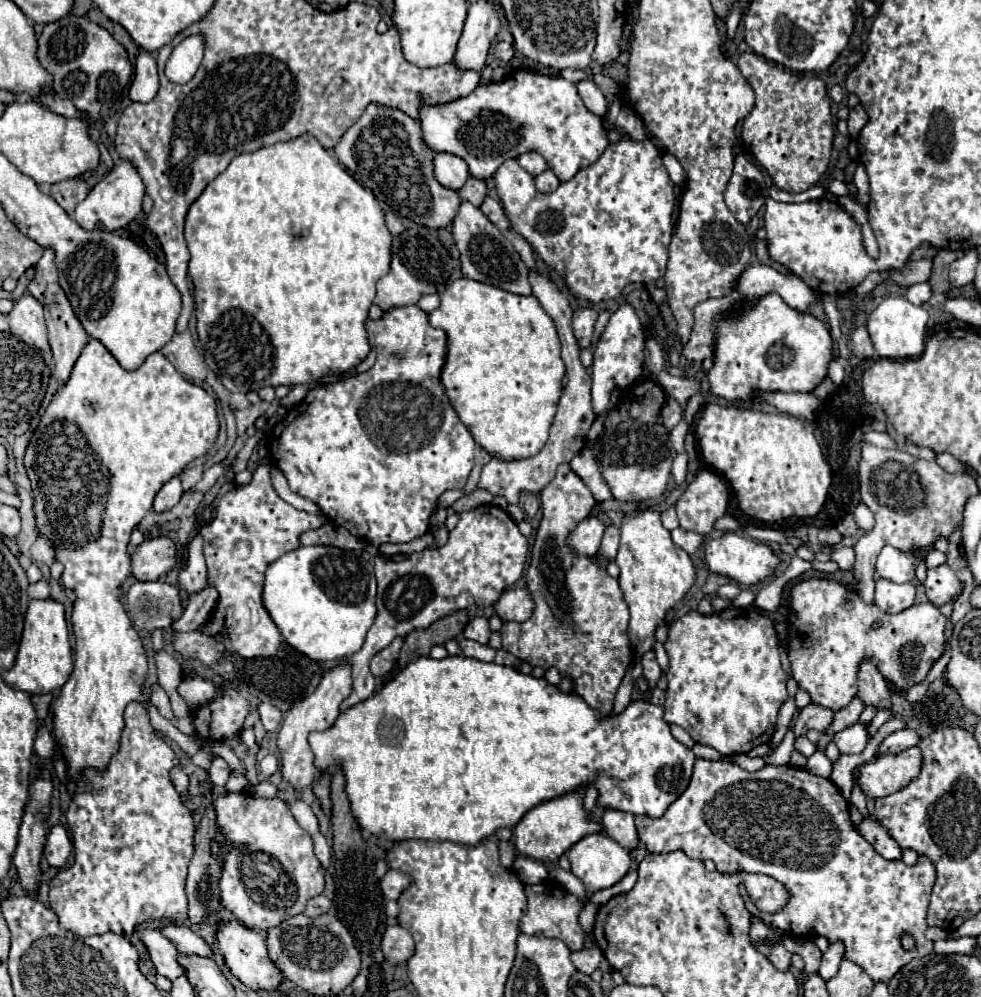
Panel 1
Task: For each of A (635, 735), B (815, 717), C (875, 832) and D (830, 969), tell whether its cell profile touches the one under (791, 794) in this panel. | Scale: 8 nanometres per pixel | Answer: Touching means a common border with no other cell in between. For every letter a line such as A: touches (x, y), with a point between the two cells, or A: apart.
A: touches (671, 802)
B: apart
C: touches (874, 848)
D: touches (843, 943)

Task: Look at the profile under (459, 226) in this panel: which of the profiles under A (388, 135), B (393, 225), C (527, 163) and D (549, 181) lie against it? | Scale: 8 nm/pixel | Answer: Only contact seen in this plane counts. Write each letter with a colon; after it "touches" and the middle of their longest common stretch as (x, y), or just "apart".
A: touches (455, 215)
B: apart
C: apart
D: apart

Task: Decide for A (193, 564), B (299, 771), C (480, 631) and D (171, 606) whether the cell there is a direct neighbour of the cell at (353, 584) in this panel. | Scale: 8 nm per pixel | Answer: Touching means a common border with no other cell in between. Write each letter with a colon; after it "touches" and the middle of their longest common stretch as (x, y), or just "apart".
A: apart
B: touches (340, 659)
C: apart
D: apart

